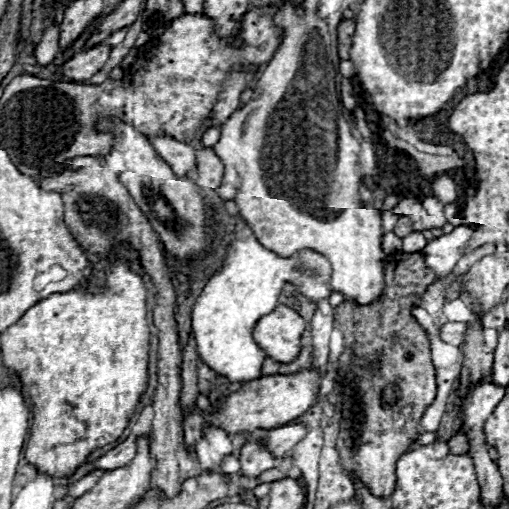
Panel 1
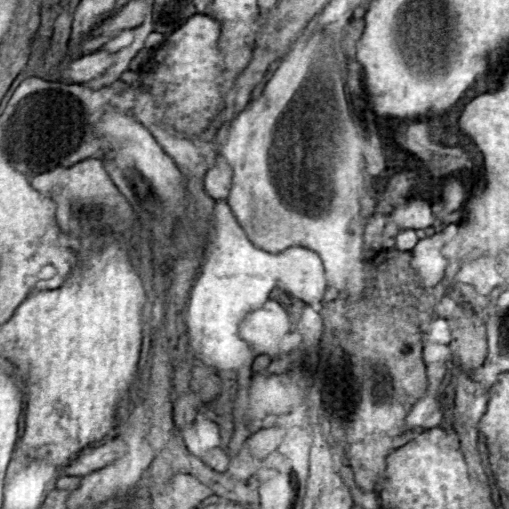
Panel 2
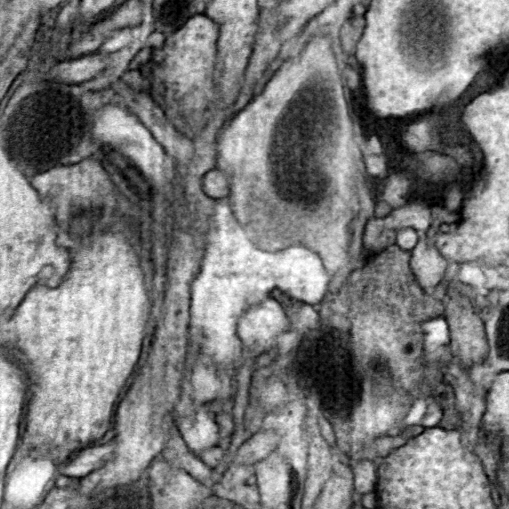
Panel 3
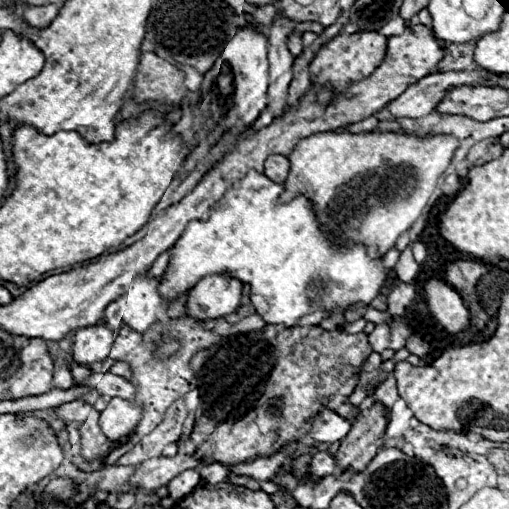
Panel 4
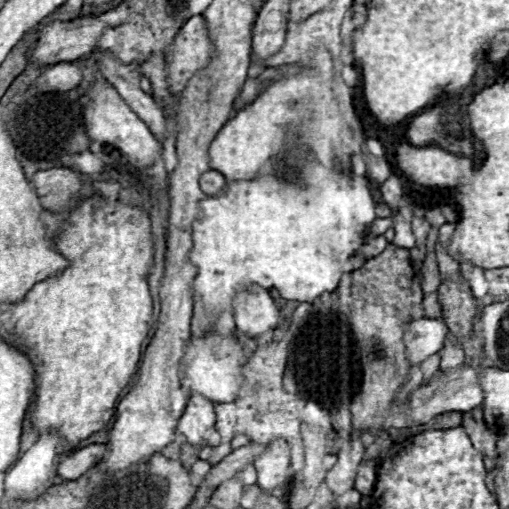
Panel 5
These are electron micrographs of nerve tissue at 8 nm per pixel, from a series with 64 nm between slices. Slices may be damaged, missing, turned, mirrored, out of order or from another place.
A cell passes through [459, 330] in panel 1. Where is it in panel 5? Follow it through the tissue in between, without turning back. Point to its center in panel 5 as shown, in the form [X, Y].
[424, 337]

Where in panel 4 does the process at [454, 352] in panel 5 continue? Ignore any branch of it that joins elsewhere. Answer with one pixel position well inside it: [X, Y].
[322, 465]

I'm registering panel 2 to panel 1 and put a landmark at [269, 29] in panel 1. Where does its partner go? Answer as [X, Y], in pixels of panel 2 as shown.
[278, 31]

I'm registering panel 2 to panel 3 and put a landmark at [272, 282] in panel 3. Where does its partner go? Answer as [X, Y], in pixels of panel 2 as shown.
[272, 282]

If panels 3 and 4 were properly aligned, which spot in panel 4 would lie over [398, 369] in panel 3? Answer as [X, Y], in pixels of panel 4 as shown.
[282, 429]

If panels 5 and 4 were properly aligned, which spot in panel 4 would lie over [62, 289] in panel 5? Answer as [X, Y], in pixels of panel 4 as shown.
[89, 154]

